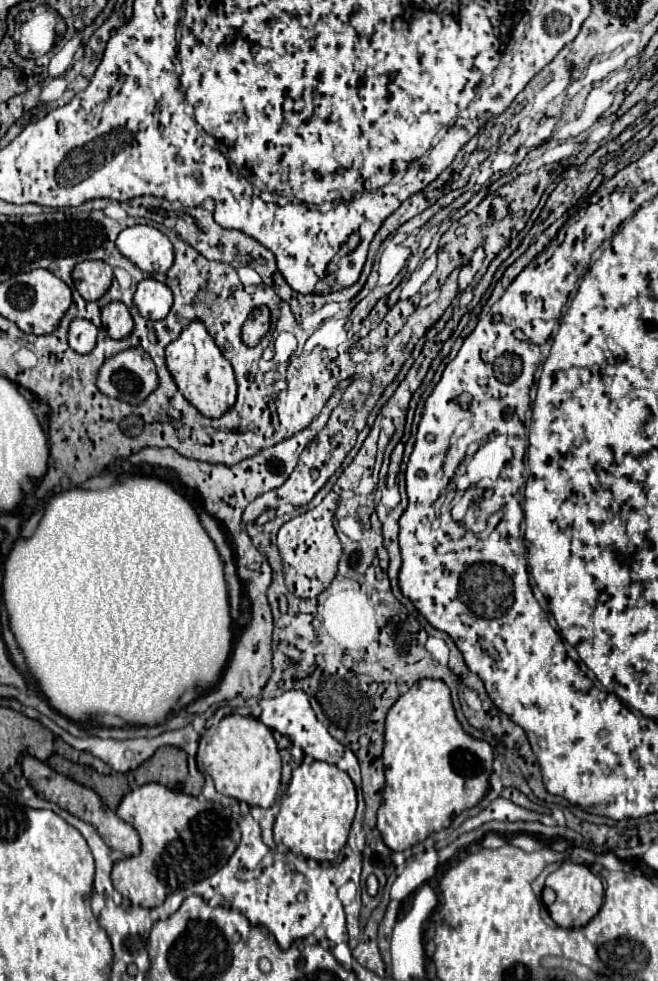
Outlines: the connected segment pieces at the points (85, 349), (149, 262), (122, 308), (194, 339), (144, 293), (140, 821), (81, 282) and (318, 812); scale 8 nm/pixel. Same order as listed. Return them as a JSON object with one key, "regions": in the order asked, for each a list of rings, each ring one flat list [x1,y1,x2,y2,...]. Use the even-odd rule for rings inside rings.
{"regions":[[[75,318,69,324,69,346,79,354,89,354,95,348,97,334,99,330,89,320]],[[153,226,125,228,117,238,119,252,143,272,167,272,173,266,173,246,165,234]],[[111,302,101,310,103,328,111,338,125,338,133,330,133,318,123,302]],[[201,320,191,322,187,328,183,328,177,340,167,344,165,360,167,360,167,370,175,380,183,398,191,406,195,406,203,416,219,418,227,408,235,404,237,384,235,384,233,368,217,348,215,340,211,338,211,334,207,332]],[[145,278,137,284,133,304,137,306,139,314,149,320,161,320,169,314,169,308,173,304,173,294,167,284,155,280,155,278]],[[145,784,129,792,121,800,117,816,137,828,141,852,115,862,111,880,123,898,143,908,155,908,167,894,215,874,227,864,241,838,237,822,221,804,173,792,163,784]],[[91,260,91,262,79,262,73,268,73,284,77,288,77,292,85,298,85,300,97,300,101,298,107,288,111,286,113,280,113,270,109,264,99,262,99,260]],[[307,760,293,770,287,796,279,806,275,820,275,842,285,844,291,852,318,862,334,862,347,844,349,828,357,808,355,784,347,772,335,764]]]}

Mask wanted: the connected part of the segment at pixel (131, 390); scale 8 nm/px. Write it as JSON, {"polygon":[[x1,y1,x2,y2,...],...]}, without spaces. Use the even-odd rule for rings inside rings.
{"polygon":[[127,348,103,362,97,376,97,388,129,404,143,402,157,386,157,372,151,356,143,348]]}

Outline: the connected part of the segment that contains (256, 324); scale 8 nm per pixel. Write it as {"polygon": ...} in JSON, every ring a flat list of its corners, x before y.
{"polygon":[[259,306,249,314,247,322,243,324,241,338,247,346,257,346,267,332,269,332,269,308]]}

